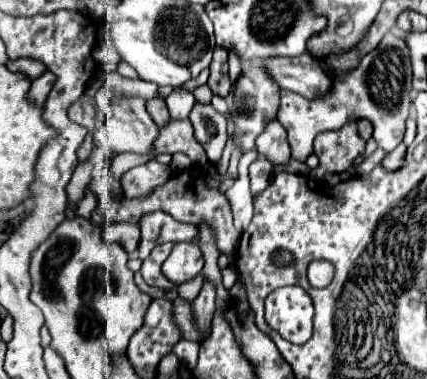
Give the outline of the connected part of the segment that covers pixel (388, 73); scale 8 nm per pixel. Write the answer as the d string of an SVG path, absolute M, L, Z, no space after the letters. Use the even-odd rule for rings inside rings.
M387 34L381 44L369 52L369 56L361 58L361 64L347 72L345 76L335 76L333 86L325 96L305 98L295 92L281 90L281 106L277 112L277 120L289 134L291 158L305 162L305 158L313 152L313 138L325 130L339 130L347 118L367 118L373 124L373 138L379 148L385 152L395 150L405 132L405 120L411 110L411 62L409 50L403 38L395 34Z

